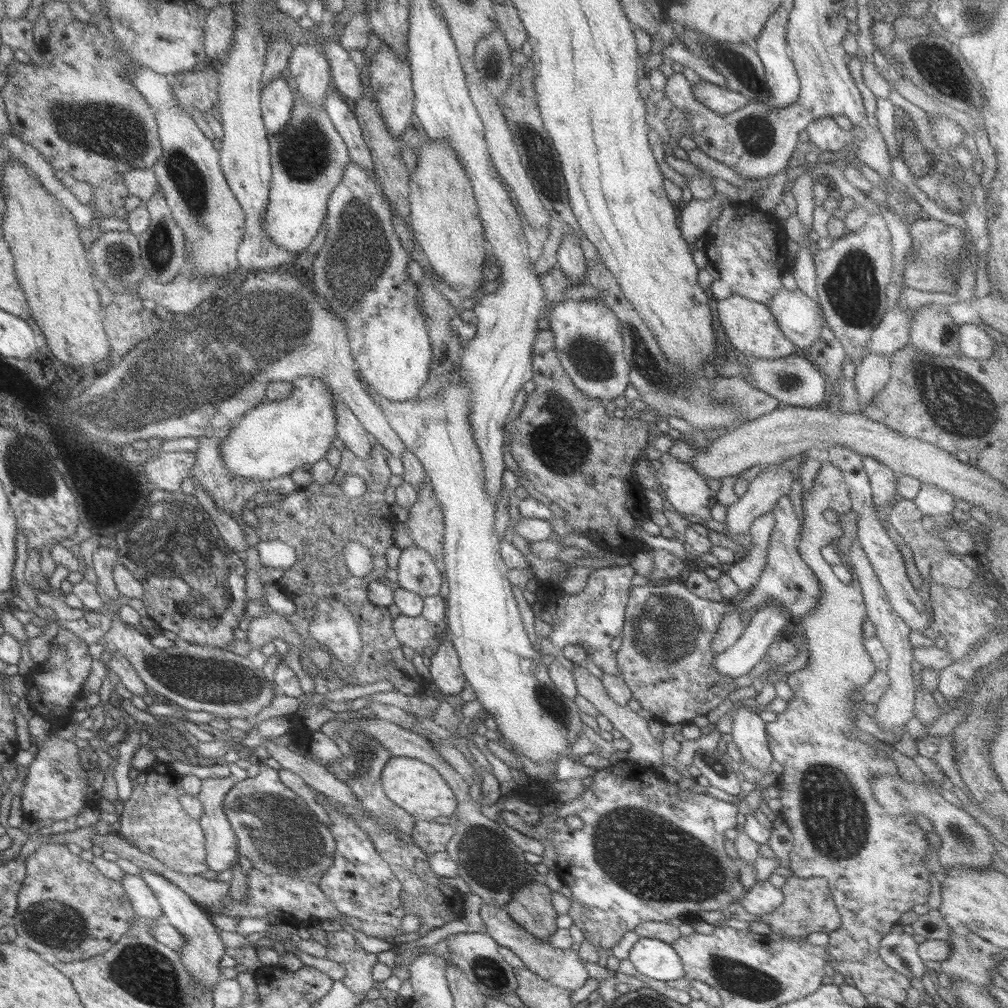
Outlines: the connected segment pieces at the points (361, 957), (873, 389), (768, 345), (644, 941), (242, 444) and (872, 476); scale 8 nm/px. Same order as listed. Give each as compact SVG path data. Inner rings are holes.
M346 930L334 931L326 934L328 942L327 958L337 962L344 969L343 984L353 994L367 992L373 987L373 978L371 977L372 967L377 963L376 954L363 952L355 938Z
M865 354L855 365L852 383L857 392L857 412L863 412L867 403L871 403L871 399L887 383L890 367L888 356L877 354Z
M735 295L717 299L715 303L719 324L736 353L759 359L777 359L795 354L796 348L781 334L766 305Z
M638 937L626 959L639 974L653 980L666 983L684 978L683 966L672 945L660 940Z
M311 375L297 377L290 382L293 386L289 395L276 401L265 401L248 410L231 427L229 434L220 439L219 455L223 459L223 465L235 475L235 477L250 478L254 482L271 480L283 475L291 474L295 469L303 468L304 464L312 465L321 460L325 452L332 445L335 438L335 413L333 413L333 394L331 389L319 378Z
M862 457L862 468L868 478L872 508L884 507L896 494L895 473L869 457Z

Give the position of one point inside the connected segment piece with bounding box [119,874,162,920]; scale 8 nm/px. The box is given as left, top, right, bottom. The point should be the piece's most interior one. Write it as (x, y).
(143, 903)

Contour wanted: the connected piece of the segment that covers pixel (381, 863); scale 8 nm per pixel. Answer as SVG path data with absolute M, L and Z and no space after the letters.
M313 791L313 797L331 821L328 830L335 848L331 866L320 875L317 882L319 889L327 895L327 900L333 903L333 907L343 915L343 920L353 930L377 939L401 935L404 910L400 902L402 889L399 881L391 873L388 864L375 852L363 831L358 830L350 818L347 818L347 814L337 812L337 808L333 808L320 793Z

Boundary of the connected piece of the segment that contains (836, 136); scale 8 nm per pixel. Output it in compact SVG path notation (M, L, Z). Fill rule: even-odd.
M823 117L809 122L804 128L807 133L809 144L815 150L826 155L834 155L836 151L851 143L852 130L843 130L837 126L831 117Z

